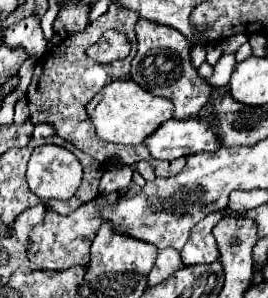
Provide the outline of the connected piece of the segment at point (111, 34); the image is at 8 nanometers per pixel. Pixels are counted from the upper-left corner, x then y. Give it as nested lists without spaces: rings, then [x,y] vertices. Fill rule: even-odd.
[[[109,30],[101,36],[101,40],[97,44],[93,44],[87,50],[87,56],[95,62],[107,64],[107,62],[115,62],[115,60],[123,60],[129,56],[131,44],[129,40],[125,40],[125,36],[121,32]]]

